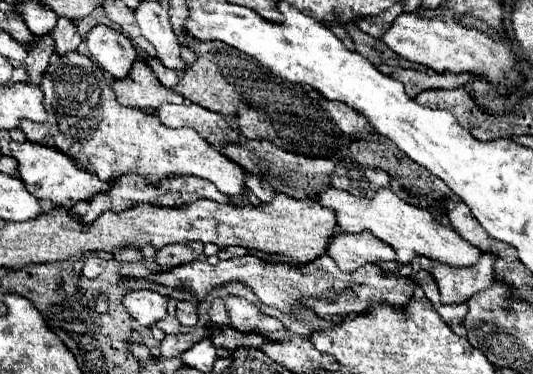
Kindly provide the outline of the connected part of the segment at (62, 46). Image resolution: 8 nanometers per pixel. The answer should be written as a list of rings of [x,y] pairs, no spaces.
[[[60,18],[56,26],[58,26],[56,32],[52,32],[54,52],[56,52],[56,54],[68,54],[68,52],[78,50],[82,38],[80,38],[74,22],[68,20],[68,18]]]

